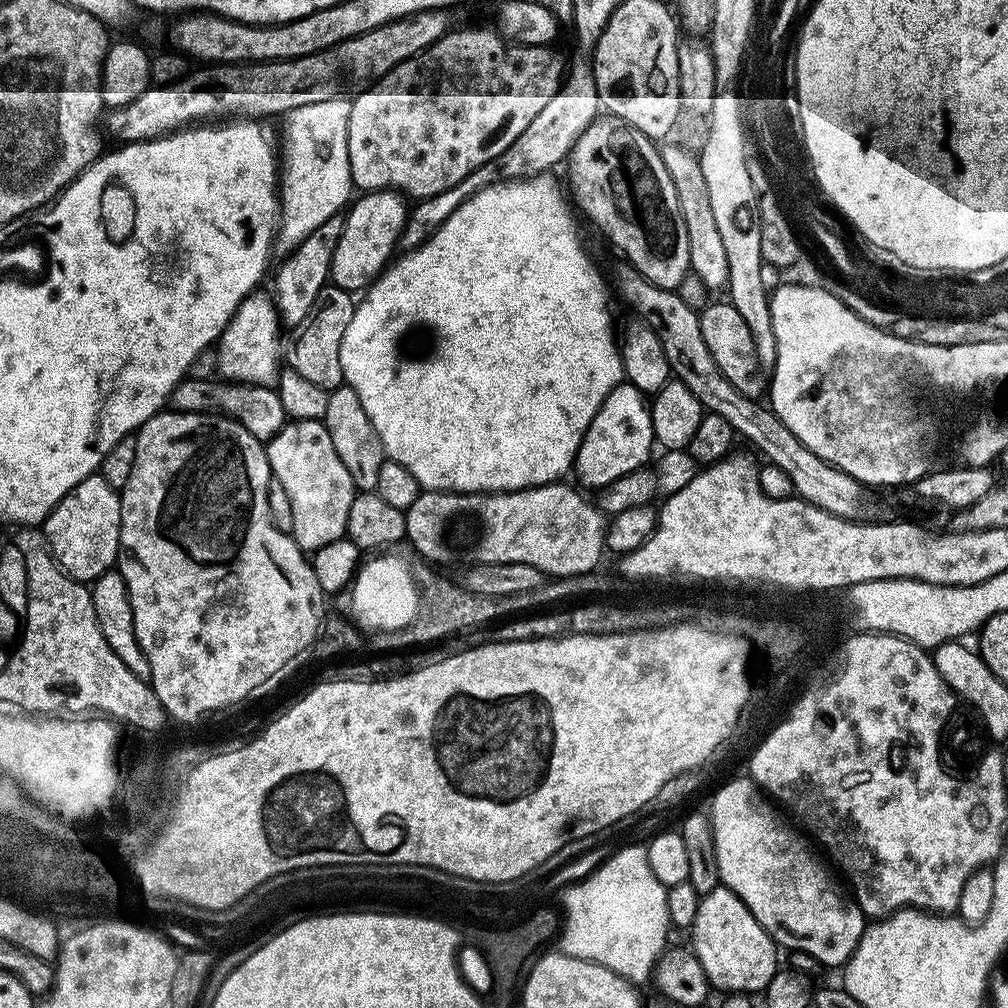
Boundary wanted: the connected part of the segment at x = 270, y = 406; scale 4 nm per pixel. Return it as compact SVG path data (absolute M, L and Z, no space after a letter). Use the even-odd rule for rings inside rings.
M185 378L173 390L170 397L170 408L173 412L211 412L219 410L225 416L236 419L254 438L267 442L284 429L286 417L282 410L282 398L278 398L275 387L267 388L257 384L238 384L219 382L215 379L194 380Z

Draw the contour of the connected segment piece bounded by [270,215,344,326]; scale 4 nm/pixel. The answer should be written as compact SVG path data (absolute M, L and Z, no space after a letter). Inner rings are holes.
M344 216L330 218L330 222L322 222L310 238L306 238L297 246L296 251L285 255L276 272L276 281L272 284L271 299L276 307L276 315L284 326L295 326L310 314L310 306L314 306L314 298L318 298L318 290L322 290L329 283L332 270L332 255L336 249L338 238L344 229Z

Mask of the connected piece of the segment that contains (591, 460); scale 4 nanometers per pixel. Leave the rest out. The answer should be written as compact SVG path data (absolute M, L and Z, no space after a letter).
M621 382L614 390L610 390L608 397L602 402L598 414L594 414L594 422L585 430L584 437L580 443L580 449L576 451L576 463L574 465L574 476L585 484L583 487L603 490L608 485L630 474L635 468L643 468L649 463L648 455L654 449L654 437L652 435L652 410L645 393L640 392L633 384Z

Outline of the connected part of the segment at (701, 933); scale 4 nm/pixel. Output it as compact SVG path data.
M718 886L710 890L710 894L700 897L698 914L694 914L690 935L692 935L690 950L702 964L709 985L713 989L721 988L721 993L763 993L770 978L774 978L778 970L776 941L729 888Z

